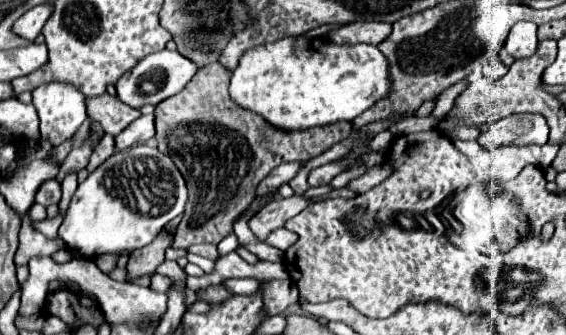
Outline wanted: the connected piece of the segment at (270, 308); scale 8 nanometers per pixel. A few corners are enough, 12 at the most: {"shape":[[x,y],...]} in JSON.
{"shape":[[287,279],[261,281],[267,317],[283,313],[299,301]]}

